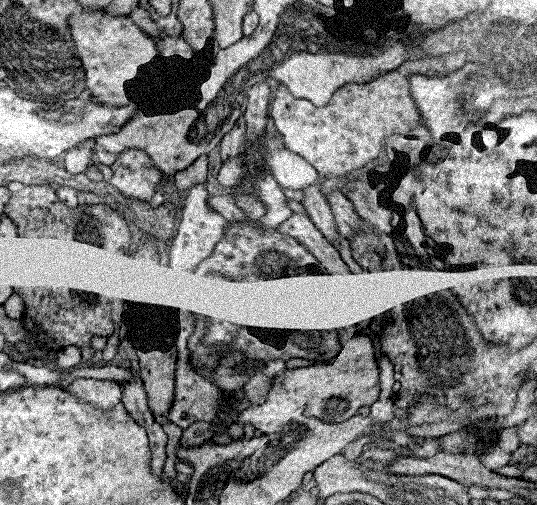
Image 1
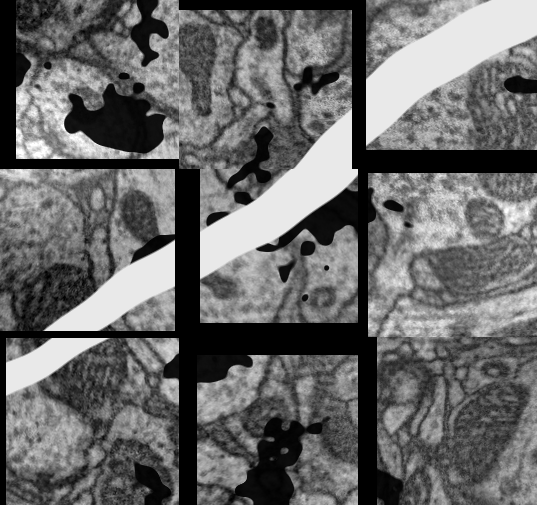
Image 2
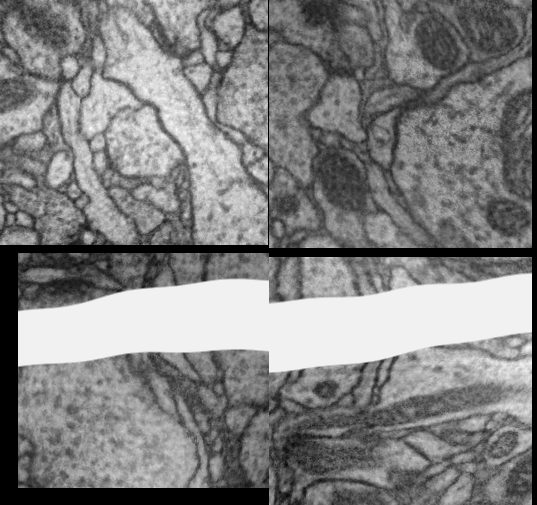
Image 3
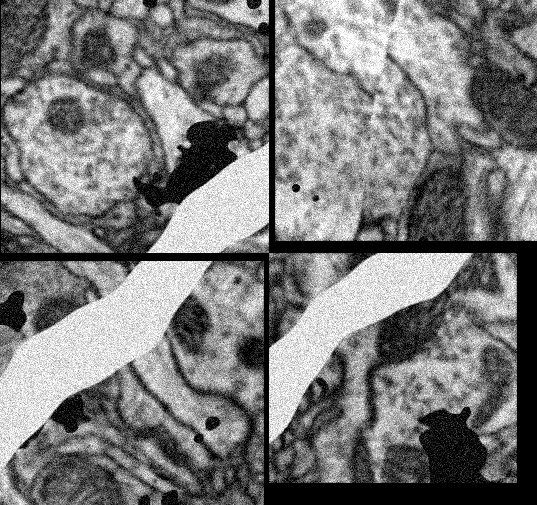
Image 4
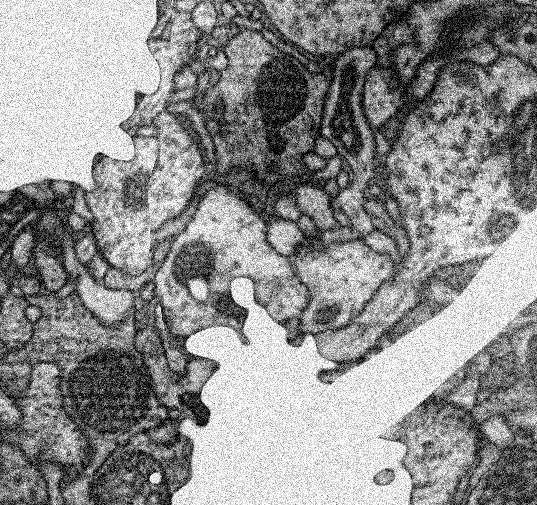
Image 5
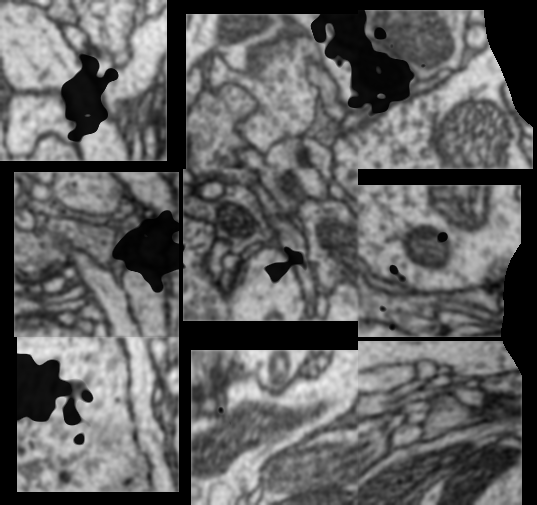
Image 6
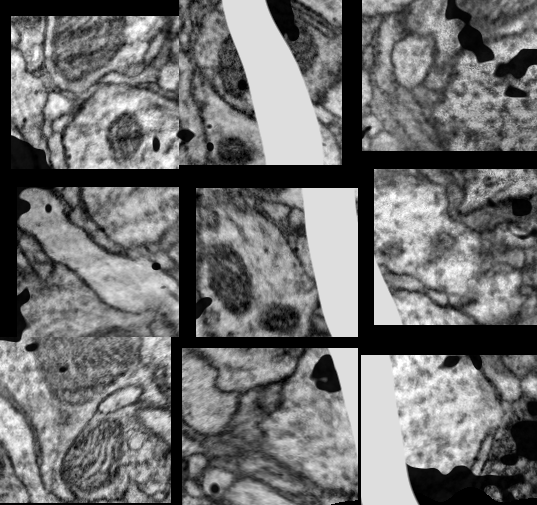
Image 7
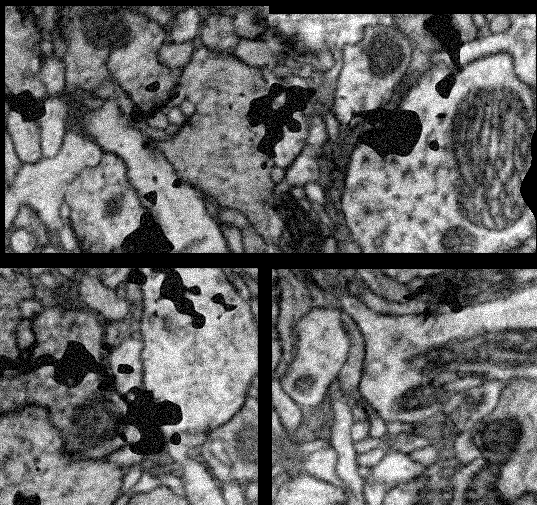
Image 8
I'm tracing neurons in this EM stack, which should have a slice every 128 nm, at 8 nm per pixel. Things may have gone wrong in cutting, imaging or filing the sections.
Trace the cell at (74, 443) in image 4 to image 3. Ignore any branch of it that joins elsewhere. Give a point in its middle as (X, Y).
(253, 269)

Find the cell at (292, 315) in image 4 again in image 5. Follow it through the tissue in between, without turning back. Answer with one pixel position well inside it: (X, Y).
(383, 94)

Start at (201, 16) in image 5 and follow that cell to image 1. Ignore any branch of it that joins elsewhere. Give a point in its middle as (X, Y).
(258, 102)

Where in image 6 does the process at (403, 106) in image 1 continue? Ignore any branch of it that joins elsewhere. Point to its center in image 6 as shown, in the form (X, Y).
(287, 105)

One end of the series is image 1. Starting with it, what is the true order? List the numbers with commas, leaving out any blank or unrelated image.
1, 6, 3, 8, 2, 5, 7, 4

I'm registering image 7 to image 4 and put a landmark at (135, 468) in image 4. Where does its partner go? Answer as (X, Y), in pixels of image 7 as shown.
(131, 411)

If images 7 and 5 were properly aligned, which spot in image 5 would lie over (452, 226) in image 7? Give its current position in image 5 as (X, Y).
(401, 285)

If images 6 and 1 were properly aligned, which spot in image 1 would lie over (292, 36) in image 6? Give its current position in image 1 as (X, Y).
(361, 56)

